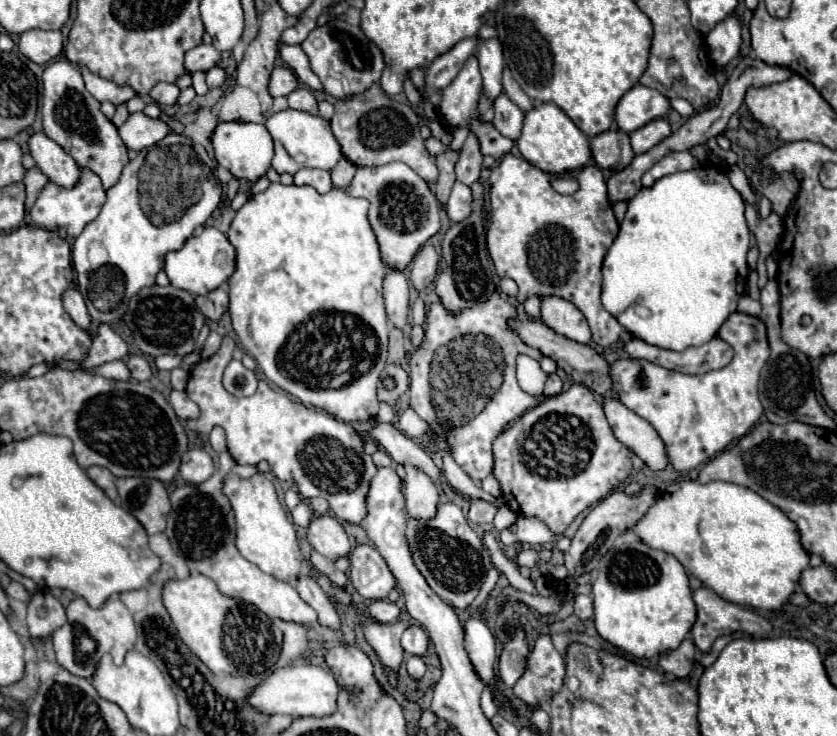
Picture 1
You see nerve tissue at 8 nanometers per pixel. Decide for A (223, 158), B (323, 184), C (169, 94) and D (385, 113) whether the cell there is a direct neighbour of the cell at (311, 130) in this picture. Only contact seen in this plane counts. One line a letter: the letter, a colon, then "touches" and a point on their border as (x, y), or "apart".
A: touches (268, 132)
B: touches (312, 167)
C: apart
D: touches (335, 138)

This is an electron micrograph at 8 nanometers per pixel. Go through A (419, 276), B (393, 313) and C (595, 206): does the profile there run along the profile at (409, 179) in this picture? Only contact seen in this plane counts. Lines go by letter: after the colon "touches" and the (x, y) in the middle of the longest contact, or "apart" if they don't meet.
A: touches (416, 252)
B: touches (395, 269)
C: apart

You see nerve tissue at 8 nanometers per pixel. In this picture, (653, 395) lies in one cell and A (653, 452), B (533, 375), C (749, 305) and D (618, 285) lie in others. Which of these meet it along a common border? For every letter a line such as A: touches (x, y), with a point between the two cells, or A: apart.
A: touches (646, 421)
B: apart
C: touches (747, 313)
D: touches (724, 322)

